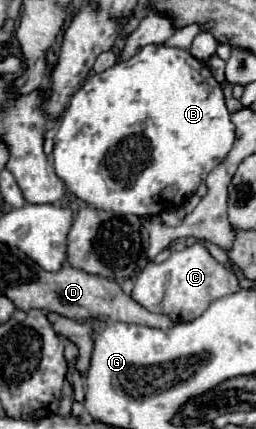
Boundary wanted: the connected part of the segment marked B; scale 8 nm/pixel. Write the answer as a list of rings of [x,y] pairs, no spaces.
[[[160,44],[160,46],[142,48],[130,60],[116,62],[112,68],[104,70],[102,74],[92,74],[84,82],[84,86],[72,96],[72,100],[64,112],[64,118],[58,126],[58,132],[54,136],[54,168],[56,168],[56,174],[66,182],[70,192],[74,192],[80,200],[84,200],[86,204],[92,204],[94,208],[102,208],[102,210],[118,212],[118,214],[136,214],[136,216],[160,214],[162,210],[168,210],[172,206],[180,206],[182,202],[186,202],[188,196],[192,196],[196,192],[200,180],[206,180],[206,176],[210,174],[214,164],[218,164],[218,160],[222,160],[222,156],[226,156],[226,152],[230,152],[232,144],[234,144],[234,124],[230,122],[230,114],[224,104],[222,86],[214,80],[210,68],[206,64],[194,60],[194,56],[190,56],[186,50],[166,48],[164,44]]]

